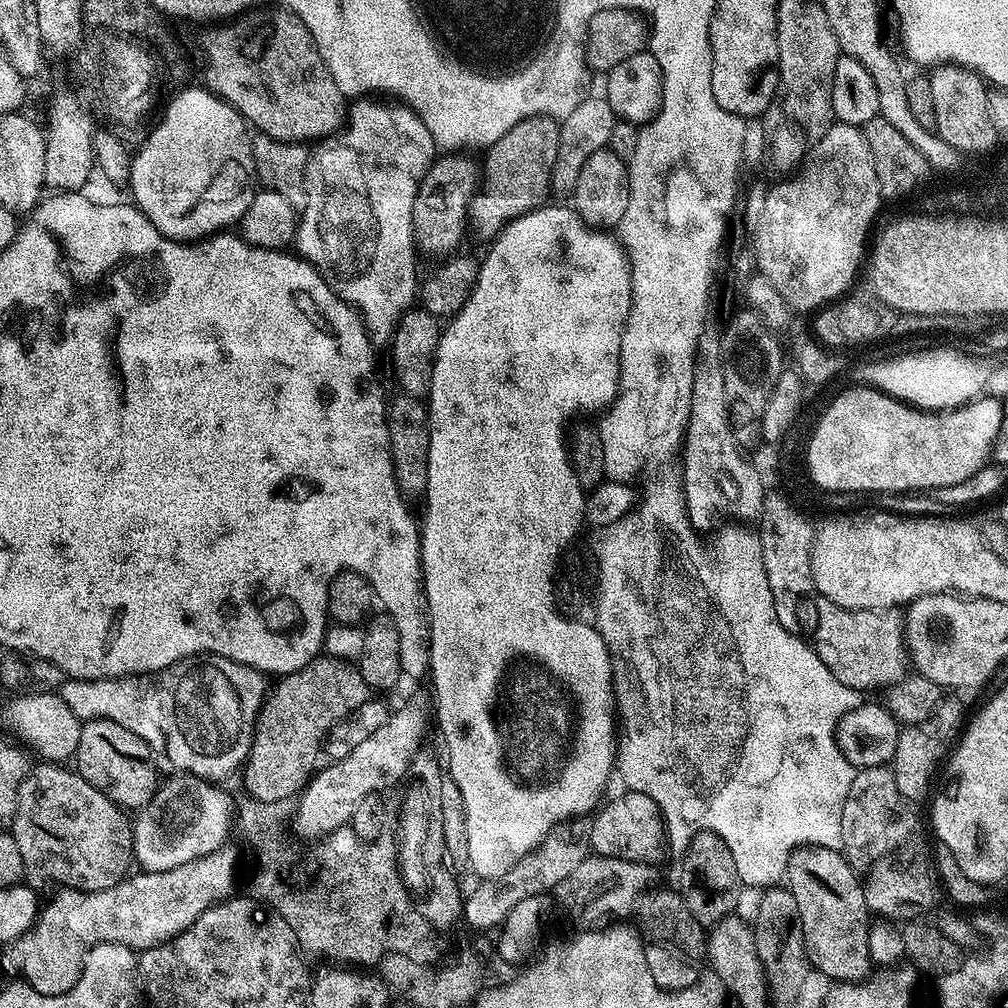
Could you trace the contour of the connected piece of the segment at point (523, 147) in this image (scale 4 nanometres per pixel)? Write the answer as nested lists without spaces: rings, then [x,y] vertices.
[[[553,116],[528,117],[502,134],[502,138],[491,145],[492,169],[489,172],[487,169],[486,187],[475,197],[470,212],[471,227],[492,238],[514,217],[541,207],[552,192],[552,171],[559,141],[560,124]]]

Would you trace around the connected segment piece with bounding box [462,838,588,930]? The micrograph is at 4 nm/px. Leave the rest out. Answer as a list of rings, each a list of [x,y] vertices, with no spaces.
[[[550,838],[530,855],[523,856],[506,874],[499,879],[480,880],[477,887],[467,896],[462,904],[464,922],[478,930],[501,927],[518,903],[530,897],[541,897],[555,891],[558,883],[582,862],[588,855],[587,845],[575,844],[572,840]]]

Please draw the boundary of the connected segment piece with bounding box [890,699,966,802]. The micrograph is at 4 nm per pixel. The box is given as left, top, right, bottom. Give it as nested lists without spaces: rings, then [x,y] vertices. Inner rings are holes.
[[[945,699],[937,708],[936,713],[926,718],[926,722],[905,727],[901,731],[896,756],[890,761],[890,767],[894,774],[894,782],[898,782],[898,794],[902,794],[904,800],[917,802],[916,800],[927,801],[929,799],[933,791],[932,779],[936,776],[936,767],[939,766],[940,759],[942,759],[942,764],[950,748],[948,739],[951,736],[959,737],[965,724],[966,715],[964,716],[963,706],[956,700]]]

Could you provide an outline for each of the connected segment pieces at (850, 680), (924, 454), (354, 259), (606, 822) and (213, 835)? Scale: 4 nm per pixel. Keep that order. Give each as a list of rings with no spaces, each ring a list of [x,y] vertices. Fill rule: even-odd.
[[[823,598],[817,601],[814,647],[842,686],[867,694],[875,688],[888,690],[909,675],[910,648],[901,621],[892,617],[895,615],[880,610],[850,610]]]
[[[848,386],[845,392],[838,393],[829,402],[828,409],[811,429],[806,447],[806,476],[817,489],[825,488],[824,492],[828,494],[920,494],[925,491],[923,488],[935,490],[942,486],[954,486],[989,463],[1000,422],[1001,414],[994,410],[992,403],[983,400],[974,401],[973,408],[948,414],[946,411],[921,411],[878,389]]]
[[[356,98],[351,101],[350,107],[346,112],[346,119],[342,127],[333,132],[332,135],[324,137],[319,141],[317,152],[313,151],[308,157],[306,166],[306,182],[308,183],[308,201],[298,216],[298,227],[296,230],[296,239],[294,241],[299,255],[309,260],[323,276],[326,283],[335,290],[343,300],[355,308],[361,318],[364,320],[364,327],[368,330],[368,335],[372,337],[377,345],[387,345],[391,341],[392,333],[396,331],[396,323],[400,321],[402,313],[407,312],[413,307],[414,301],[418,296],[418,275],[416,276],[416,251],[418,245],[414,239],[412,230],[412,211],[414,210],[414,198],[416,192],[420,189],[420,179],[428,171],[433,160],[438,155],[438,149],[430,130],[418,118],[418,114],[412,111],[407,104],[395,102],[396,104],[387,104],[380,98]]]
[[[625,791],[623,795],[614,797],[612,801],[609,799],[595,813],[591,851],[597,856],[613,856],[643,864],[659,861],[659,856],[666,852],[663,814],[646,794]]]
[[[172,778],[168,785],[161,787],[157,791],[156,795],[152,797],[152,801],[149,802],[146,807],[139,813],[140,817],[135,817],[134,827],[132,829],[132,851],[134,853],[134,860],[137,865],[145,872],[169,872],[174,870],[174,866],[182,866],[186,862],[191,860],[197,860],[202,858],[206,854],[216,852],[219,848],[225,847],[226,841],[224,839],[228,836],[228,806],[223,796],[215,792],[213,785],[206,780],[198,780],[195,778]]]

